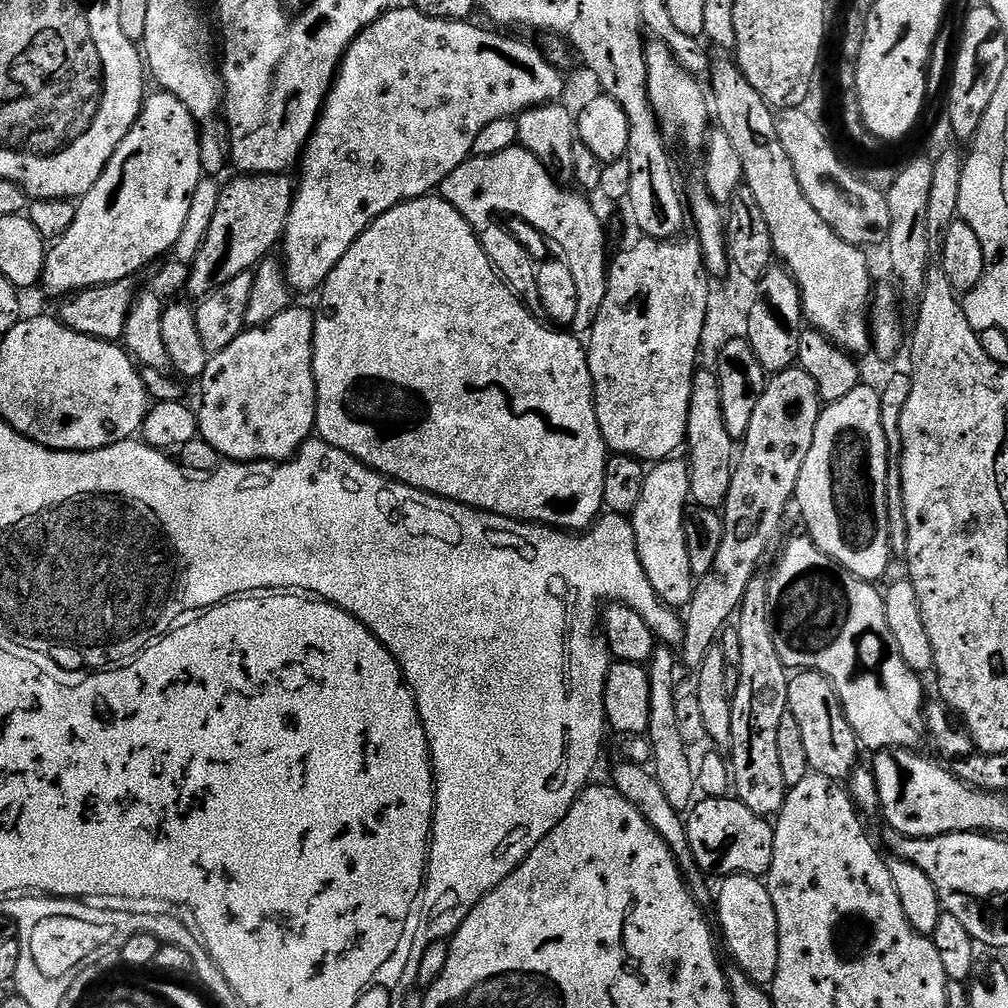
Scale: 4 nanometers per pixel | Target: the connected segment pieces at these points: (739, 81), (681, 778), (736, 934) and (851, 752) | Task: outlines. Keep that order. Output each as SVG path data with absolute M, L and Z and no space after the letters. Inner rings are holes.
M717 59L711 65L711 78L710 96L714 101L715 119L716 116L720 119L719 131L734 142L738 158L742 158L744 184L750 194L754 194L762 215L766 217L776 256L796 280L801 292L803 319L837 348L860 358L864 351L872 348L870 309L874 283L868 260L863 256L865 253L840 238L810 206L778 138L777 113L768 107L762 94L746 82L735 59Z
M657 646L646 665L650 678L650 722L646 738L652 746L652 771L656 781L669 800L670 806L685 813L691 809L698 789L694 764L693 761L692 764L690 762L688 746L680 735L682 721L680 712L676 709L676 664L678 668L678 656L671 647Z
M725 875L719 882L720 893L714 896L716 912L720 915L718 932L724 935L724 944L732 955L731 963L755 984L771 985L778 970L778 916L767 883L747 875Z
M797 671L788 682L788 715L798 722L798 730L802 730L809 769L826 778L847 781L858 767L856 759L862 753L862 745L846 718L836 687L821 672Z

